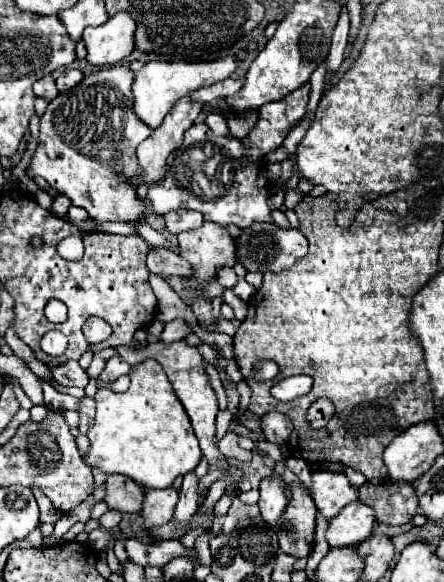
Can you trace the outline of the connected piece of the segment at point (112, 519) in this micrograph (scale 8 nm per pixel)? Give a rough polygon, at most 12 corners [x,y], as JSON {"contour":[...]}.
{"contour":[[106,511],[98,523],[102,527],[118,527],[122,513]]}

